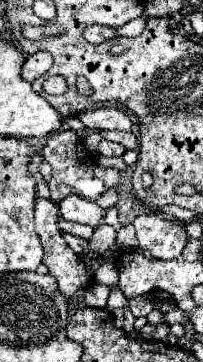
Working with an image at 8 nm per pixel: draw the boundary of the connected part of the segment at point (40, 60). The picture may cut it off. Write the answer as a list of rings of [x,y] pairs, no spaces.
[[[36,52],[36,54],[28,56],[26,62],[24,62],[24,66],[22,66],[22,78],[26,82],[32,82],[34,78],[44,76],[50,70],[52,62],[54,62],[52,56],[46,54],[46,52]]]

